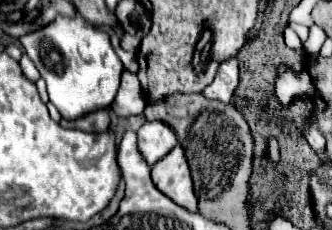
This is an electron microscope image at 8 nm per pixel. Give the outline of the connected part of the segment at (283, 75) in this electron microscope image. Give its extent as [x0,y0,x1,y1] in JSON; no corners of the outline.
[274,67,314,107]

